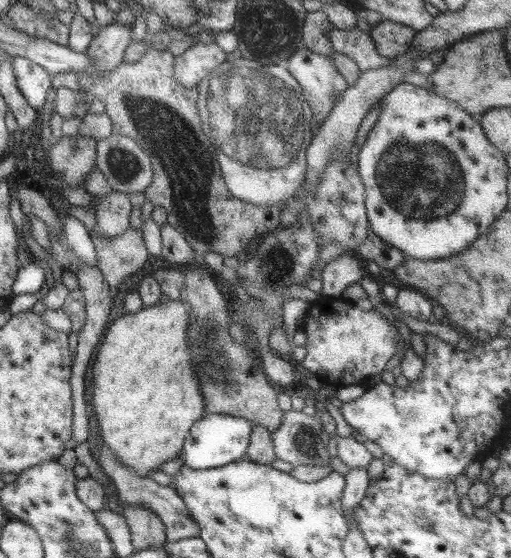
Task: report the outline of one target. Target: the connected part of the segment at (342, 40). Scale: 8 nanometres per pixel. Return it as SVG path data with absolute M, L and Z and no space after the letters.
M358 27L347 31L333 28L330 40L334 49L353 59L361 71L371 71L392 63L392 58L381 55L376 50L377 46L372 37Z

